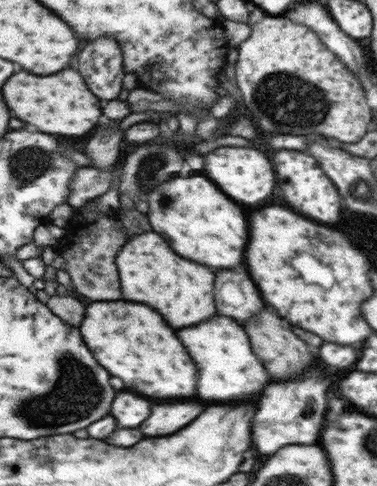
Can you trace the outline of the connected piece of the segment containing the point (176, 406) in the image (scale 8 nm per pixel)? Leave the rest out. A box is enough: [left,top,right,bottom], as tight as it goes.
[141,402,203,436]

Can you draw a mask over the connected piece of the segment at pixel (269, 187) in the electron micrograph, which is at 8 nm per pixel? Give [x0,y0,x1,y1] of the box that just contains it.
[203,148,275,204]

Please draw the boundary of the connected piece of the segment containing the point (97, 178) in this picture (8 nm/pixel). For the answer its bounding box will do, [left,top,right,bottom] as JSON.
[67,167,114,208]

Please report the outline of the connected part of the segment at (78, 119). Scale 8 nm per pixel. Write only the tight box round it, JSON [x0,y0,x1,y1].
[3,70,101,136]

